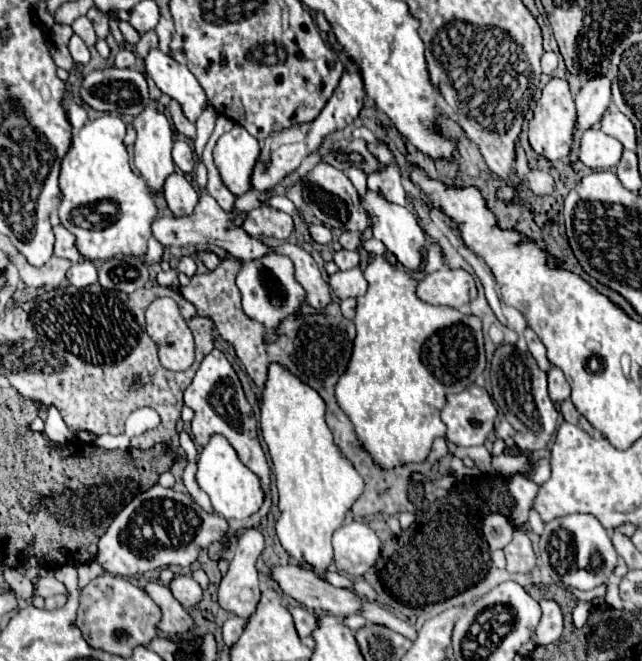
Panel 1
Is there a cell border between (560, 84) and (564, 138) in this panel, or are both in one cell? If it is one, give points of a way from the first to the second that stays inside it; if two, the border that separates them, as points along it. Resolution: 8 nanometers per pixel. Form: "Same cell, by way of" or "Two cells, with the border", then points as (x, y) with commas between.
Same cell, by way of (560, 121)

